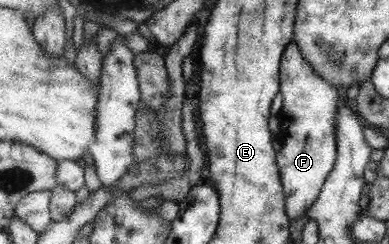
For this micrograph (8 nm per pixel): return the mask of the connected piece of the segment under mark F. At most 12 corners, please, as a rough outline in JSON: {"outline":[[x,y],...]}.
{"outline":[[293,42],[279,76],[287,216],[310,210],[337,159],[339,89]]}

